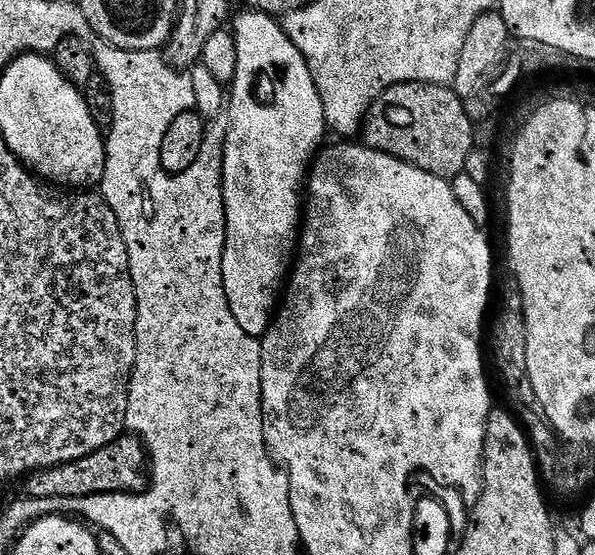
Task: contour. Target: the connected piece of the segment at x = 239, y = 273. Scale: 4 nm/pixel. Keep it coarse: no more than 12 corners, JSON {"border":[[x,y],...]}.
{"border":[[268,13],[231,17],[222,286],[263,337],[325,143],[324,98]]}

